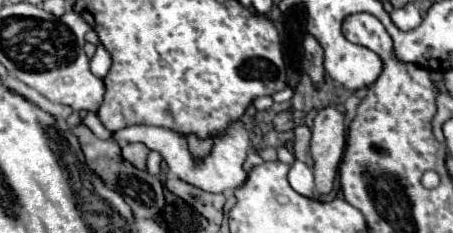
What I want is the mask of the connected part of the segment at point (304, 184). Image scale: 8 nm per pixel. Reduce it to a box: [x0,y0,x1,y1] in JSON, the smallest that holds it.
[288,162,314,196]

